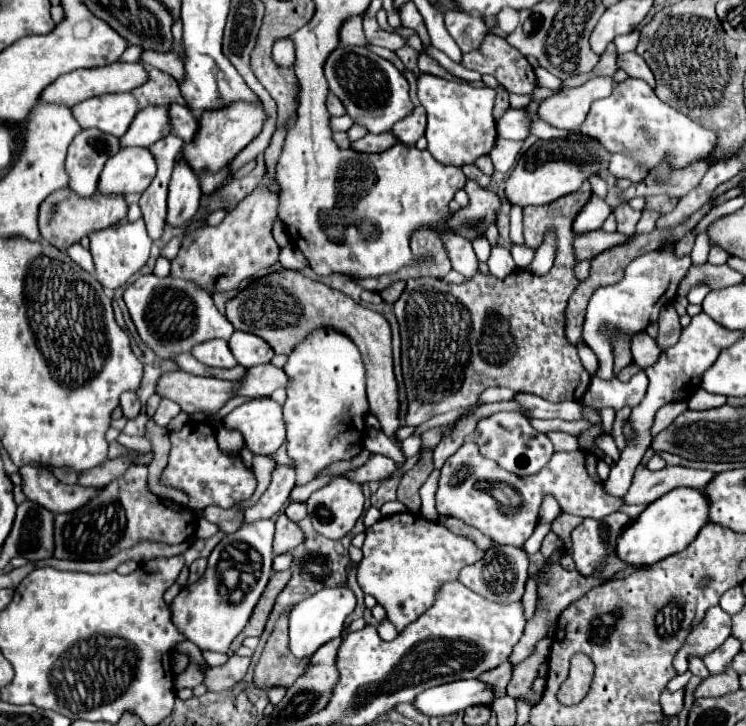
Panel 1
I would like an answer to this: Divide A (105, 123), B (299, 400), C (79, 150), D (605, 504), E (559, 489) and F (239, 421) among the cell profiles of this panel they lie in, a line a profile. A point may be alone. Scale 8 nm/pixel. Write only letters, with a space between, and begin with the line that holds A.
A
B
C
D E
F

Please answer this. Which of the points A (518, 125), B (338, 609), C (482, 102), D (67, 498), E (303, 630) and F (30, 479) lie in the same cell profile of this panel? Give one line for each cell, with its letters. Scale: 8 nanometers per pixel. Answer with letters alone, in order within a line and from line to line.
A
B E
C
D F

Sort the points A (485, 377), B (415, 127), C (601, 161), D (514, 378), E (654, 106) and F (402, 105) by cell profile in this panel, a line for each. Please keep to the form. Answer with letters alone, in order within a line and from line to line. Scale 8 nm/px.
A D
B
C
E
F

